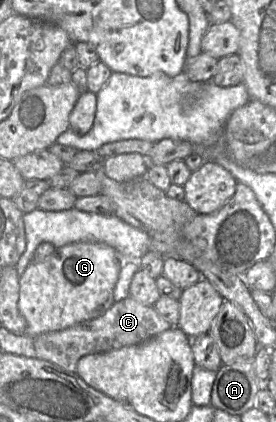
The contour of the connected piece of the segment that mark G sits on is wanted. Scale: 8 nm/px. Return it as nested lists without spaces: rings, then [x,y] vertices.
[[[78,242],[68,244],[64,247],[57,248],[55,253],[43,262],[31,263],[20,277],[20,293],[18,301],[19,311],[27,321],[26,335],[35,338],[43,333],[65,330],[77,324],[93,320],[105,314],[107,310],[110,309],[115,303],[114,289],[118,282],[120,271],[121,268],[119,267],[119,262],[117,260],[116,250],[113,247],[102,243]]]

